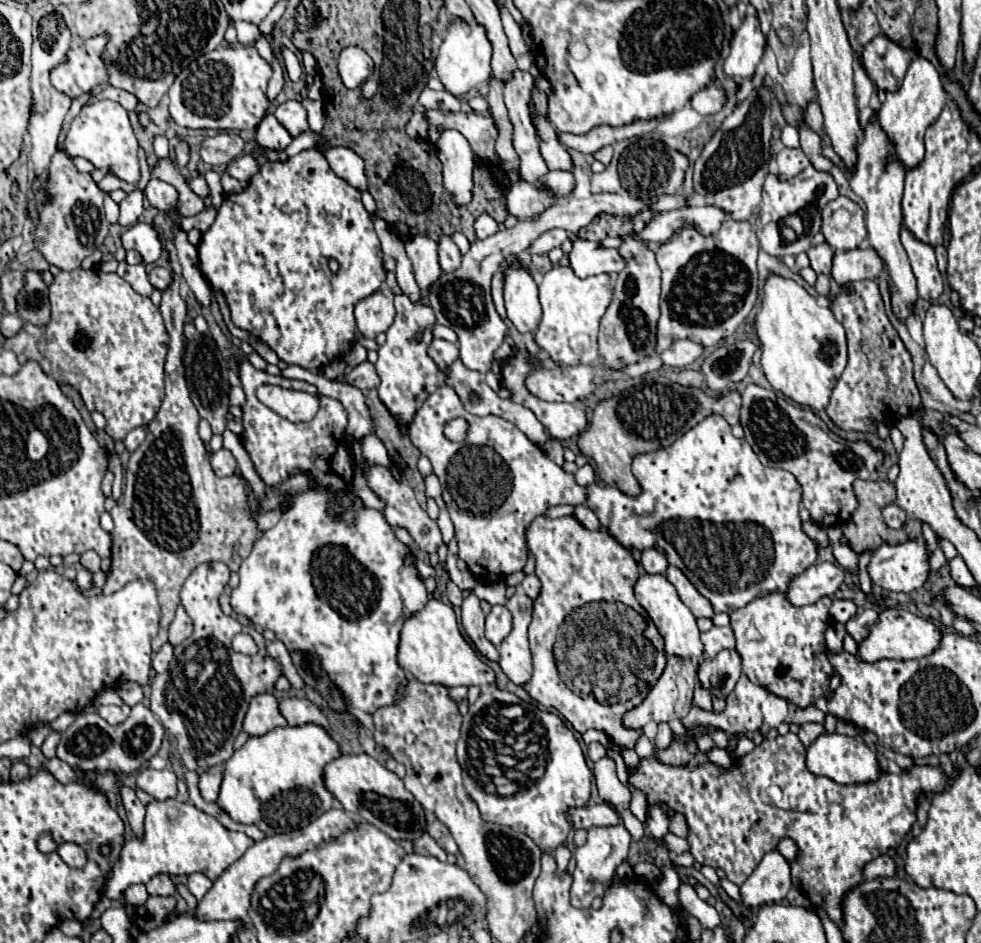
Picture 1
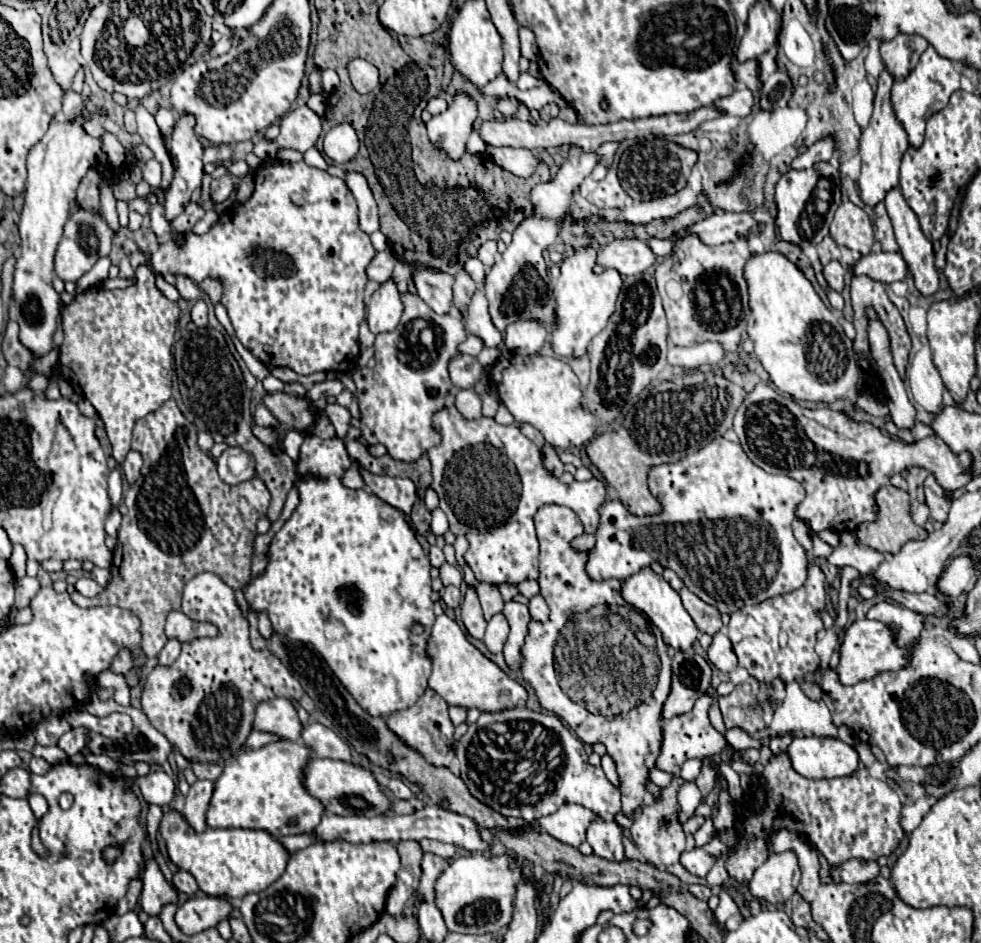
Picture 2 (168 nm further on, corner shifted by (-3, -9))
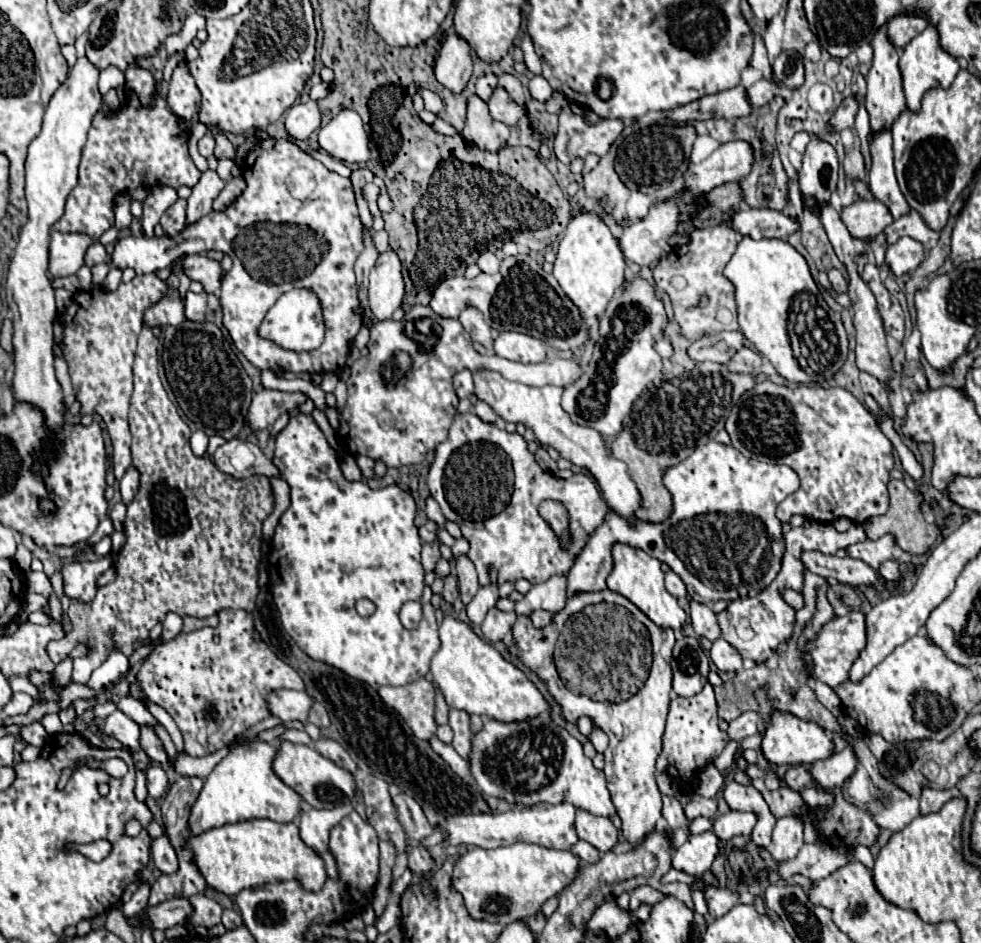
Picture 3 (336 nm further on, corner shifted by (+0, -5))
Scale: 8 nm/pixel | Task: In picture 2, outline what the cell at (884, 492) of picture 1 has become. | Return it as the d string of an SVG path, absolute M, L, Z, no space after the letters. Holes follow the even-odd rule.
M884 486L878 490L876 494L876 502L878 502L878 520L876 522L870 522L866 524L866 530L864 530L864 524L858 526L856 530L856 538L858 542L866 542L870 548L878 550L878 552L890 552L890 554L896 554L896 550L900 550L900 546L904 546L904 542L910 542L910 540L922 540L926 538L926 530L916 526L912 522L912 516L910 516L910 496L908 492L896 488L896 486Z

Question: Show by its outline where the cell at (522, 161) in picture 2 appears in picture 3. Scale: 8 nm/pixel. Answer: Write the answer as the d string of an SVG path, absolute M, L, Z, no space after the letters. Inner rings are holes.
M471 96L467 102L467 124L463 128L463 138L481 150L499 152L507 146L509 128L491 118L487 104L479 96Z

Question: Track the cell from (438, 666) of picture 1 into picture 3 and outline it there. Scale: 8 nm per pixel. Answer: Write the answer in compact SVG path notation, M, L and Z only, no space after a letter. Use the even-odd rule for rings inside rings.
M445 616L439 626L441 648L431 660L431 680L439 686L451 708L469 714L487 716L501 722L529 720L539 712L547 712L547 702L527 676L509 664L491 644L483 642L465 622Z

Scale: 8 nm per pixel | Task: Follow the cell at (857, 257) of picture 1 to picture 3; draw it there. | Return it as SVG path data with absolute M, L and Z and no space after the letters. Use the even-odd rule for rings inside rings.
M899 238L895 244L887 248L885 266L893 272L893 276L905 276L915 270L925 258L925 248L921 242L913 238Z

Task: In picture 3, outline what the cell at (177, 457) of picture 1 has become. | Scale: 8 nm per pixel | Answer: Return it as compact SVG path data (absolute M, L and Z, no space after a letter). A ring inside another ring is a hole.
M145 328L139 334L139 348L135 354L135 390L129 408L129 426L133 434L131 454L133 466L141 474L139 492L127 506L127 518L123 522L125 544L117 556L117 578L99 588L91 602L71 600L67 616L73 630L65 642L49 642L49 656L53 662L67 658L75 642L89 642L93 638L93 654L73 660L73 682L87 684L91 672L99 668L113 650L123 652L127 658L139 644L149 642L149 632L157 622L163 622L167 612L189 614L195 618L207 618L223 608L255 610L257 598L257 566L261 560L261 524L273 510L273 492L269 478L251 476L235 480L223 474L207 456L195 456L189 448L189 426L181 420L177 408L171 404L161 380L159 380L160 343L155 334Z

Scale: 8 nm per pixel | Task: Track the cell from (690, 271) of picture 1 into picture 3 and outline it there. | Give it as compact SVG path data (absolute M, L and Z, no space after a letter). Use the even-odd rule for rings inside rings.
M729 226L695 228L687 244L673 248L653 268L657 288L669 294L673 304L673 320L679 324L681 334L689 340L697 340L705 334L717 334L721 330L739 330L735 288L731 280L723 276L723 268L731 260L739 240L743 236Z

